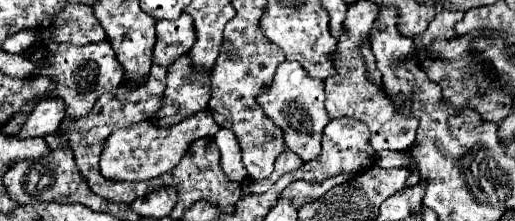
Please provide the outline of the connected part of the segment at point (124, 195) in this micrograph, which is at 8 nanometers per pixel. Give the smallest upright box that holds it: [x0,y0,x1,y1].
[57,65,167,205]

